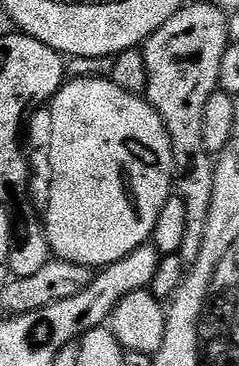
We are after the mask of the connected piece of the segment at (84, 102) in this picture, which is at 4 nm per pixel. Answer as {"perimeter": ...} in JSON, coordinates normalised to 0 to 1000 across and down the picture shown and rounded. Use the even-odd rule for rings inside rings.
{"perimeter":[[[289,213],[243,257],[218,268],[218,383],[201,391],[201,445],[218,454],[218,514],[201,522],[201,579],[176,587],[184,634],[201,642],[201,664],[218,672],[230,705],[272,708],[310,724],[414,735],[452,730],[477,713],[510,713],[544,691],[615,667],[636,650],[636,628],[661,604],[661,582],[678,582],[678,560],[728,530],[728,470],[720,464],[720,399],[711,374],[695,363],[695,342],[678,320],[628,284],[615,268],[548,260],[494,232],[477,232],[464,213],[448,216],[310,216]]]}

